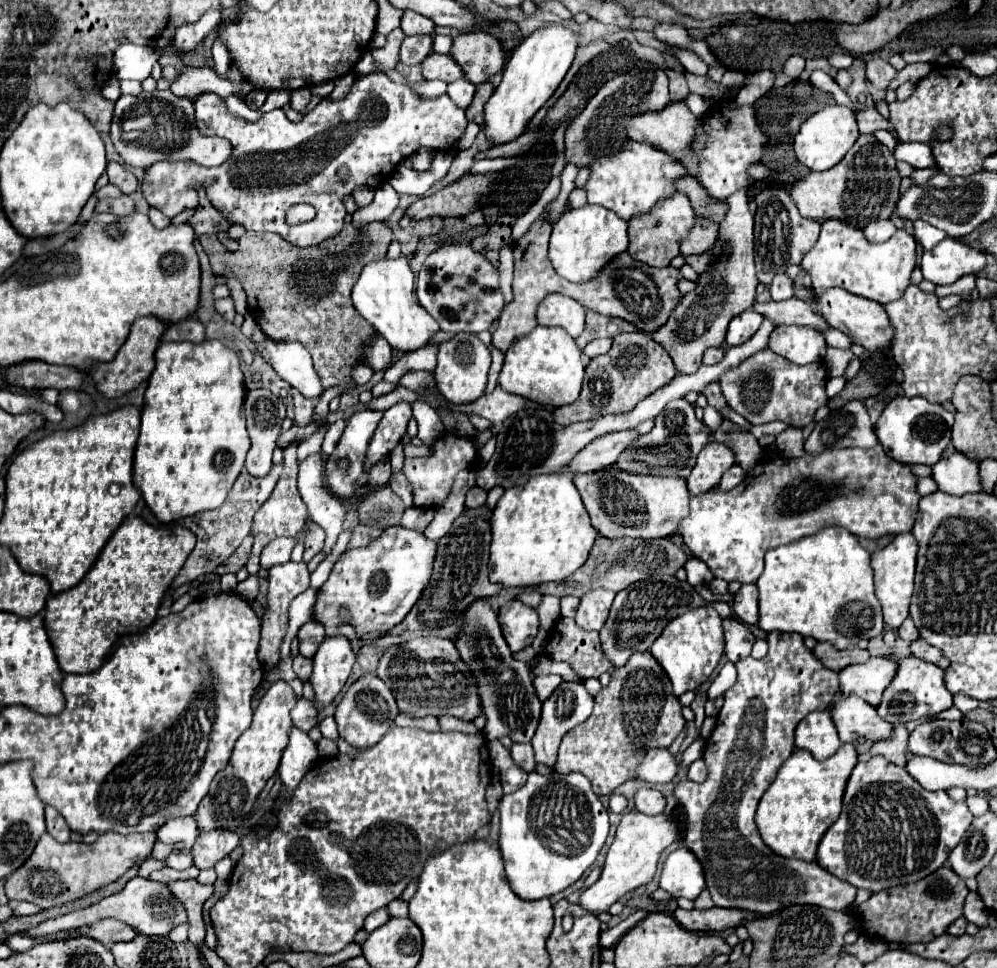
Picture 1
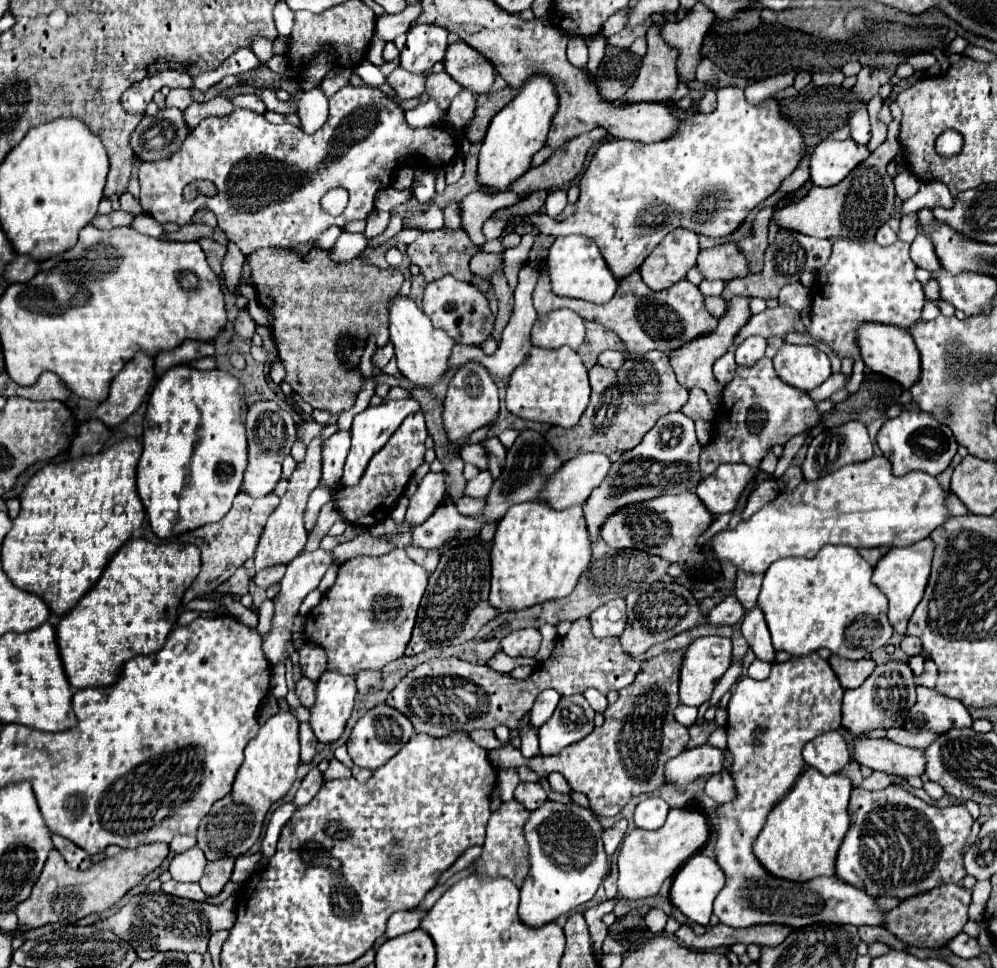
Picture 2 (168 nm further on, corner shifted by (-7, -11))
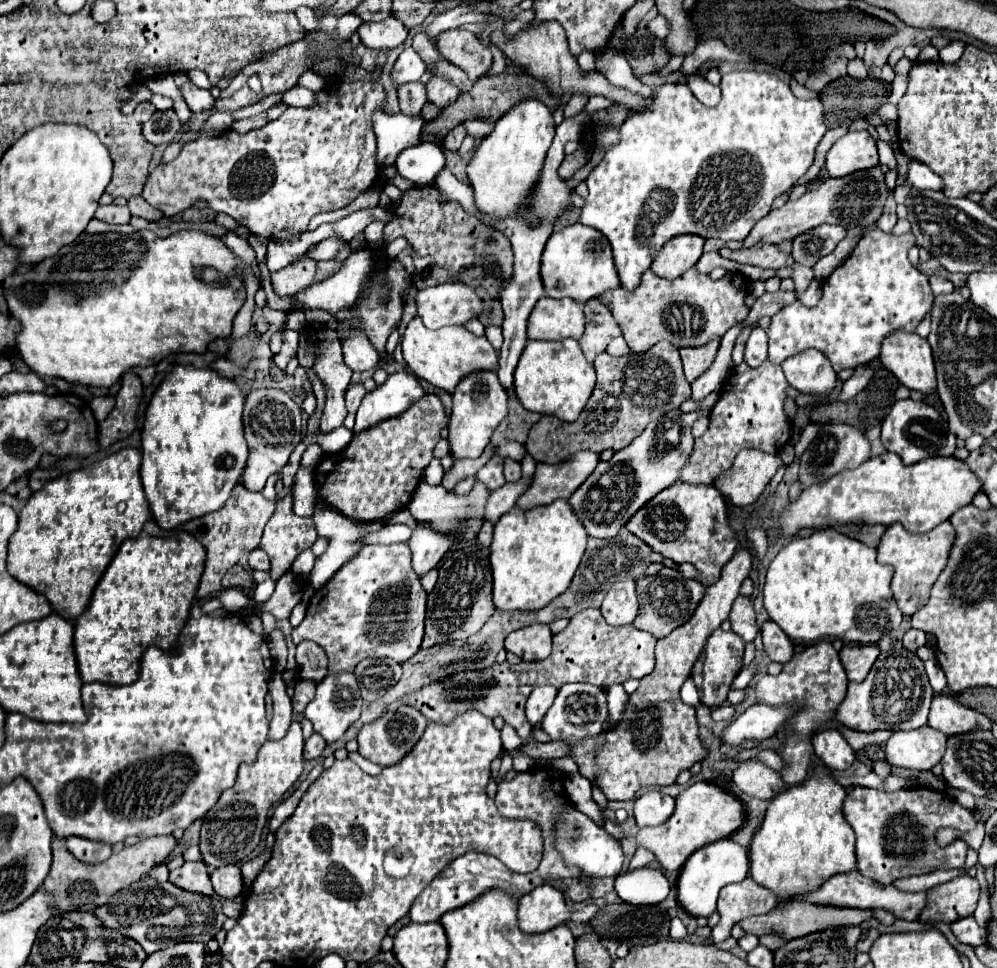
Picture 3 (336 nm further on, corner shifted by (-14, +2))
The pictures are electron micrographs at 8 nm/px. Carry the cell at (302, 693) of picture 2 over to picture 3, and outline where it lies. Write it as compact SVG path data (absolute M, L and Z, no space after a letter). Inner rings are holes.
M300 680L294 688L294 696L292 696L292 706L294 712L302 712L306 708L306 704L312 700L316 692L316 684L312 680Z

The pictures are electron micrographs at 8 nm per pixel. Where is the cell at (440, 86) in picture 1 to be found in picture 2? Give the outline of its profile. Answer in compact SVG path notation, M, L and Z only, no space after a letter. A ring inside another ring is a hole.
M429 99L427 103L421 103L421 105L419 105L417 109L413 109L413 111L407 111L407 123L409 123L409 127L413 127L413 129L439 125L441 117L445 117L445 111L441 111L439 105L433 103L433 99Z

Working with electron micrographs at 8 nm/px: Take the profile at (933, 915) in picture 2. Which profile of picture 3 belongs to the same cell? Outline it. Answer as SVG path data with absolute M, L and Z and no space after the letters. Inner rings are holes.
M962 874L958 878L952 878L950 882L930 888L926 896L928 900L918 920L952 924L960 918L974 914L980 896L980 886L976 878L972 878L970 874Z

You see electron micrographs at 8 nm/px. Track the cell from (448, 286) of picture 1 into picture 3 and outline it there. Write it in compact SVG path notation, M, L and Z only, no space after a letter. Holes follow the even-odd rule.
M462 280L444 282L420 290L416 296L416 306L416 314L432 330L450 324L466 324L478 318L484 310L484 302L476 296L474 288L470 288Z

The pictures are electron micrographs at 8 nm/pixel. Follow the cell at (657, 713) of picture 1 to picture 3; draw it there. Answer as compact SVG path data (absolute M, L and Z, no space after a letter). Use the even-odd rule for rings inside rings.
M738 550L722 568L720 580L706 588L692 618L684 626L672 630L666 638L658 640L656 668L652 674L644 676L638 690L630 694L620 722L596 736L580 740L568 738L570 758L578 764L580 774L598 786L608 800L632 800L642 786L674 784L682 770L688 770L706 756L706 750L698 740L694 708L684 704L678 692L688 680L706 638L728 618L730 606L740 592L742 580L750 574L750 568L752 554L748 550Z

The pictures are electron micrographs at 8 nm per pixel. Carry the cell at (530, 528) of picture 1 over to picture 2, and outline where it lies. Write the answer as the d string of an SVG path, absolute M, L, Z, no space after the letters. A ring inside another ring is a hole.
M529 501L509 507L497 523L490 550L489 603L505 611L521 611L545 601L567 597L591 561L591 539L581 505L555 511L547 503Z

